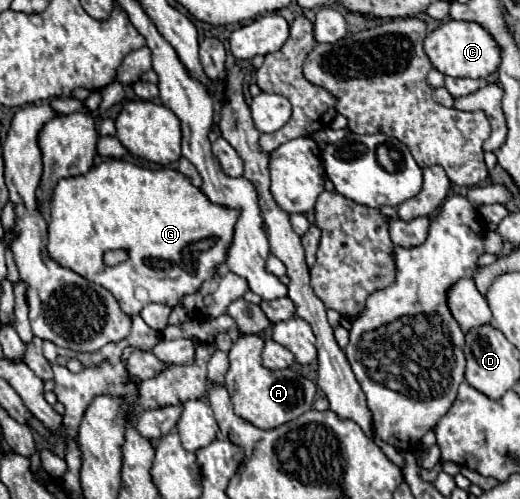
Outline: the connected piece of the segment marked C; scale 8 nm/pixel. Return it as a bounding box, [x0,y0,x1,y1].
[424,21,500,79]

